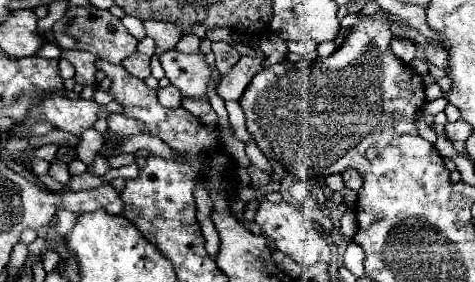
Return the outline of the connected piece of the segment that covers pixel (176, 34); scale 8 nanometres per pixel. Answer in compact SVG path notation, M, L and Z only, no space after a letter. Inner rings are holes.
M148 19L148 21L144 21L144 29L156 41L156 53L174 49L176 43L184 37L184 29L176 23L168 23L168 21Z

